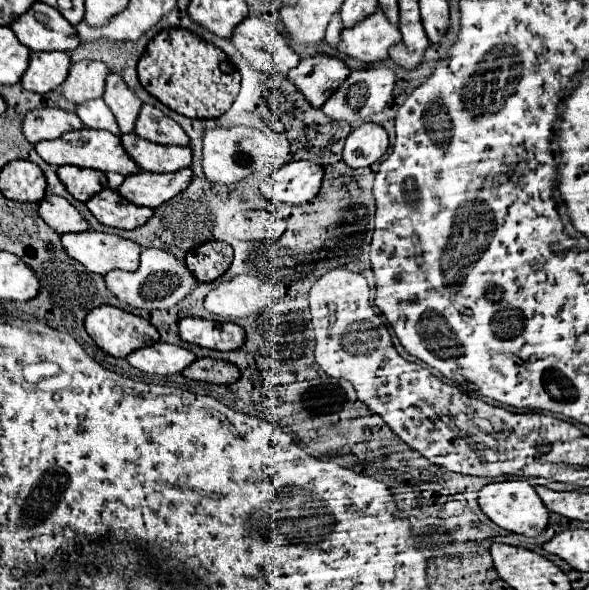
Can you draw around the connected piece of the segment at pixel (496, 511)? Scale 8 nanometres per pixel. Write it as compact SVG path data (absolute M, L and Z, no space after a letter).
M511 480L511 482L495 482L485 486L479 492L479 506L489 520L493 520L499 528L525 536L539 536L549 526L549 510L543 500L537 496L535 488L529 486L527 480Z

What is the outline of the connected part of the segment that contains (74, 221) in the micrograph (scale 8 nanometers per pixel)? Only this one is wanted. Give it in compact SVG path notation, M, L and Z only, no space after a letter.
M47 194L39 202L39 214L59 234L89 230L89 222L79 214L79 210L71 202L55 194Z

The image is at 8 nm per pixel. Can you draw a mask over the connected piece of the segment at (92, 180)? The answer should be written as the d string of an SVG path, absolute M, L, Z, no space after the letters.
M59 166L57 174L73 198L87 202L91 196L101 192L107 186L105 172L77 168L77 166Z

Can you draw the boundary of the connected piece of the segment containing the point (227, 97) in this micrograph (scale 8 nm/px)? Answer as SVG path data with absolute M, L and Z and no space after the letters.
M167 28L163 32L159 32L145 48L141 60L139 60L139 82L143 84L143 88L153 94L157 100L161 100L165 106L169 106L171 110L189 116L189 118L217 118L221 114L225 114L229 110L229 106L235 102L237 94L239 94L239 84L241 84L241 74L237 68L233 68L231 72L227 72L223 68L227 56L213 46L211 42L205 42L203 38L199 38L197 34L185 30L185 28Z

